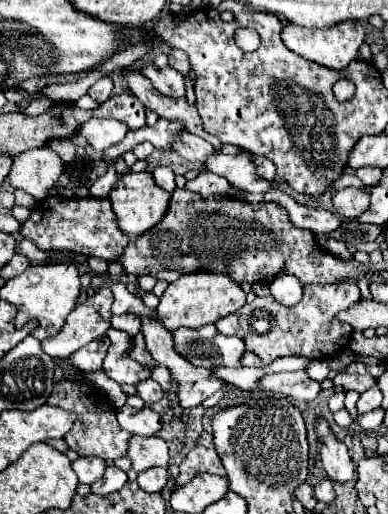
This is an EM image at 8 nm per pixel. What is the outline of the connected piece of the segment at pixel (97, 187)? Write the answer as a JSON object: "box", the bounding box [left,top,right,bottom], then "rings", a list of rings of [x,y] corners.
{"box":[89,159,117,197],"rings":[[[106,159],[106,165],[108,167],[106,174],[100,180],[95,181],[89,189],[89,195],[91,192],[92,197],[108,197],[111,189],[117,183],[116,161]]]}

